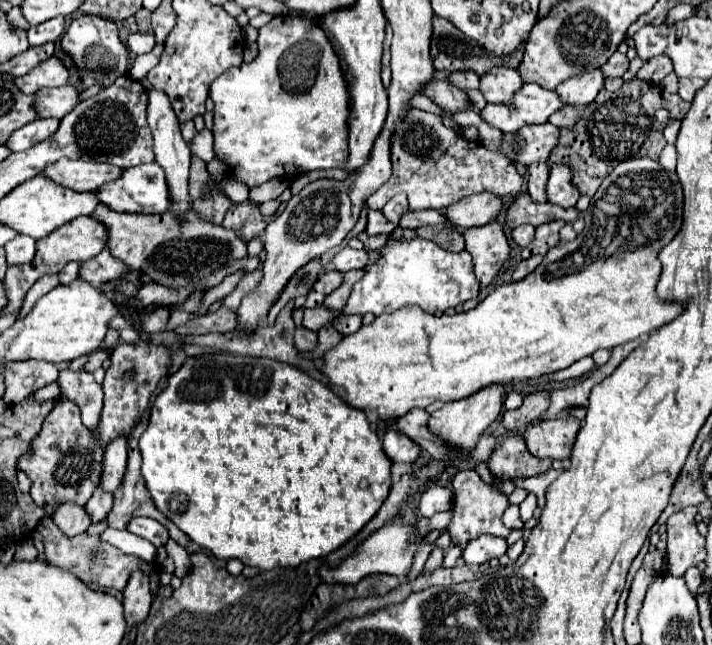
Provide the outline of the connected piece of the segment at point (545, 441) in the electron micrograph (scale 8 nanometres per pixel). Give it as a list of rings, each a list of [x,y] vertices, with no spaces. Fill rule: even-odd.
[[[555,419],[555,421],[539,421],[525,429],[525,441],[529,451],[535,457],[549,459],[569,459],[575,443],[575,435],[581,427],[579,419]]]

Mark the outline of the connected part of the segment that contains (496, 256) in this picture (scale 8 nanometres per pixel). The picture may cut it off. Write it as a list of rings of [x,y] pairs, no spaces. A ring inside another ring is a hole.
[[[491,221],[481,227],[465,229],[463,237],[465,249],[473,257],[475,275],[481,281],[481,287],[487,287],[511,253],[511,241],[505,233],[505,227],[499,221]]]

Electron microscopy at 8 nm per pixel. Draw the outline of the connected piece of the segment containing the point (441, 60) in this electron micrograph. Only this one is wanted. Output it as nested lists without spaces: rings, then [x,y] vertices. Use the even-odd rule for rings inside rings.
[[[441,17],[433,19],[431,57],[433,57],[437,71],[447,71],[447,73],[475,71],[481,77],[481,75],[485,75],[485,71],[491,71],[493,67],[513,67],[513,69],[517,69],[521,65],[521,55],[523,55],[521,47],[517,47],[517,51],[513,55],[505,55],[505,59],[499,59],[497,55],[489,55],[489,51],[485,51],[483,47],[477,47],[477,43],[473,43],[473,39],[461,35],[461,31],[457,31],[457,27],[453,27],[453,23],[449,23],[447,19],[441,19]]]

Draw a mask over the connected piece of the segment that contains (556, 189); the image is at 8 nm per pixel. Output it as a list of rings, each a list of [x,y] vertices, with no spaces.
[[[553,163],[549,183],[547,183],[549,203],[561,205],[561,207],[573,207],[577,203],[577,199],[581,197],[581,193],[571,181],[573,181],[571,165],[569,163]]]

